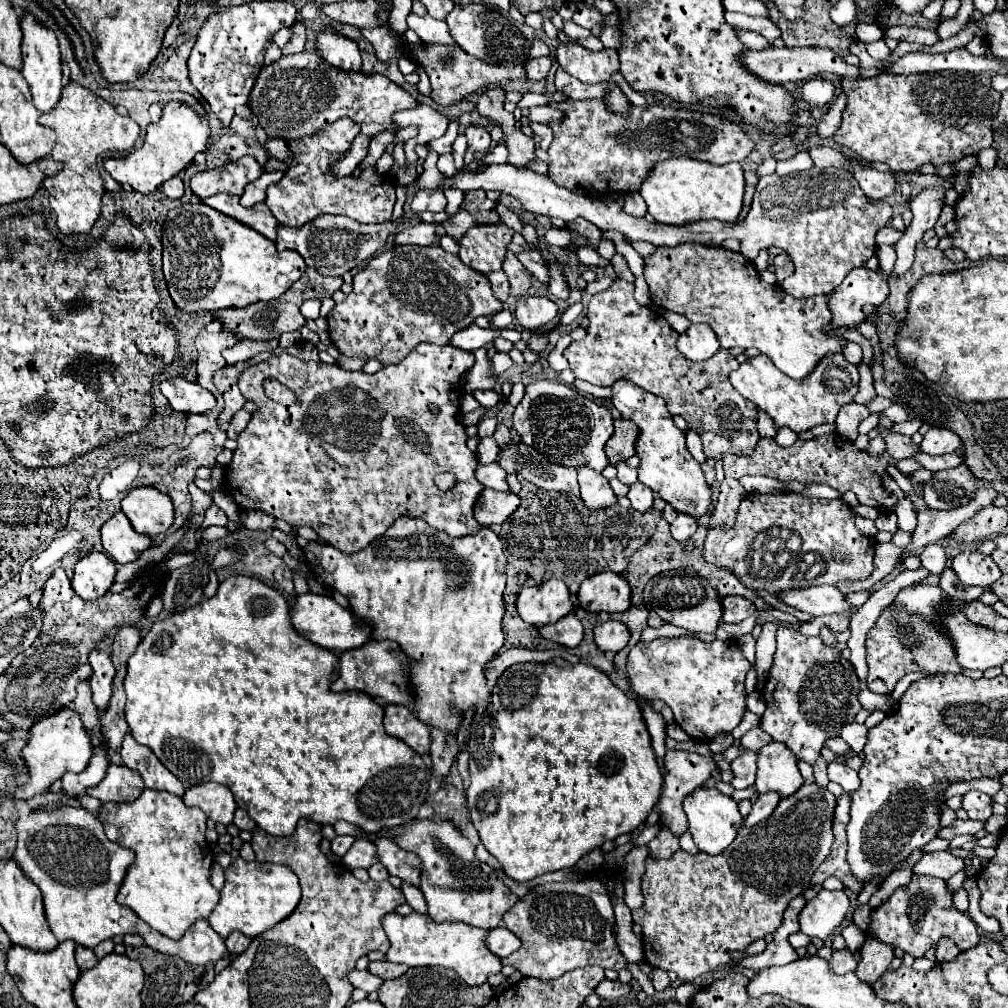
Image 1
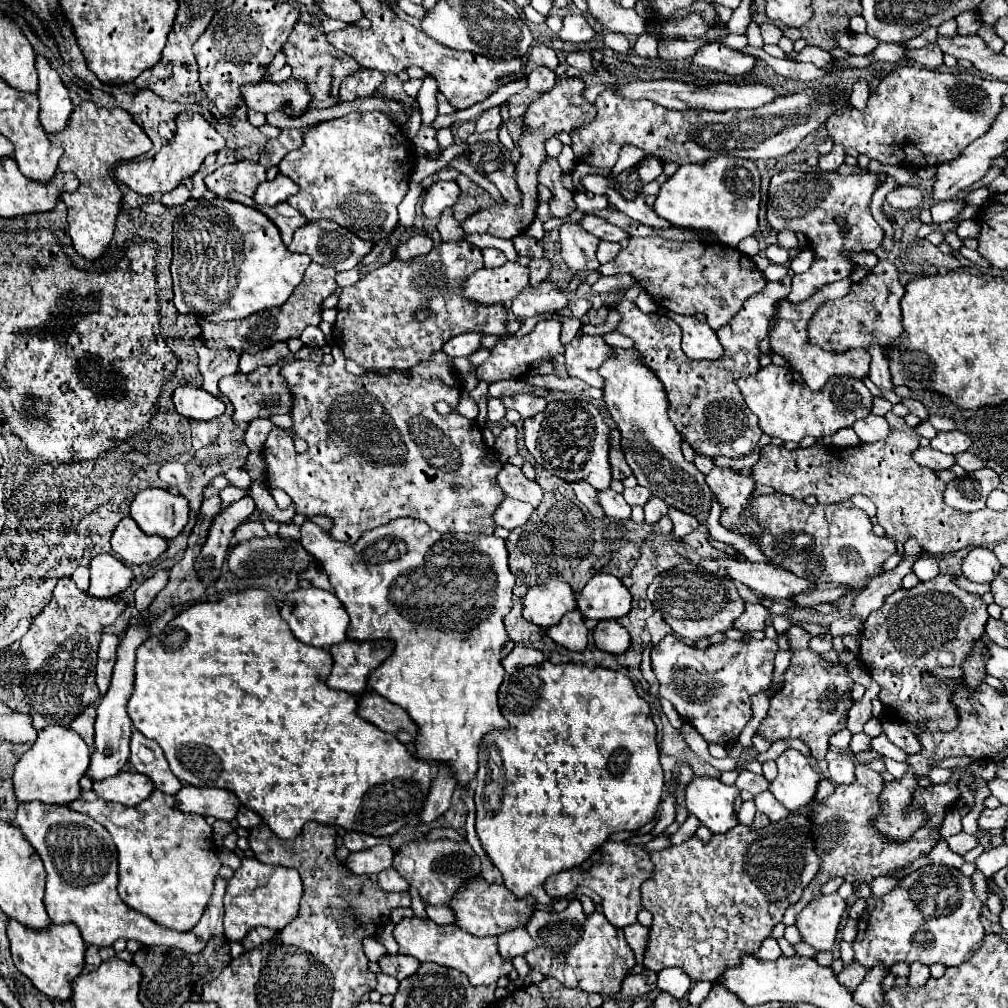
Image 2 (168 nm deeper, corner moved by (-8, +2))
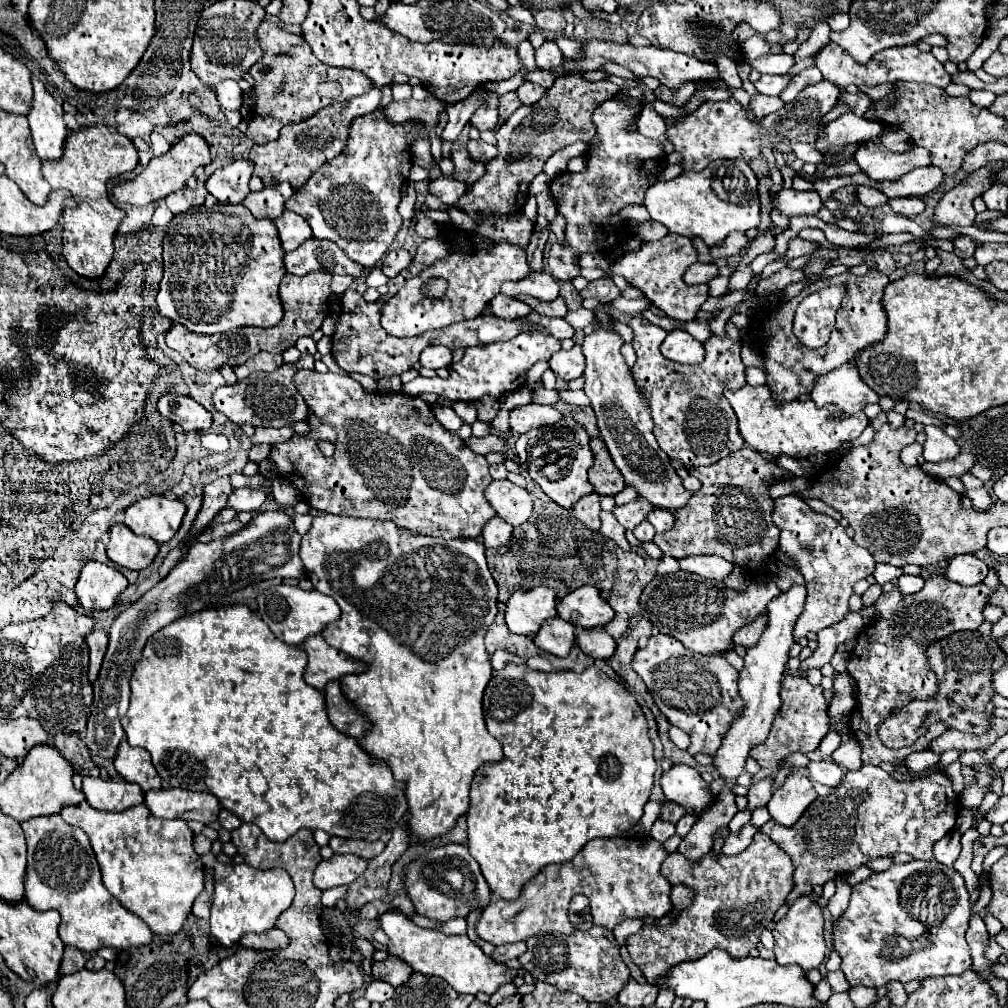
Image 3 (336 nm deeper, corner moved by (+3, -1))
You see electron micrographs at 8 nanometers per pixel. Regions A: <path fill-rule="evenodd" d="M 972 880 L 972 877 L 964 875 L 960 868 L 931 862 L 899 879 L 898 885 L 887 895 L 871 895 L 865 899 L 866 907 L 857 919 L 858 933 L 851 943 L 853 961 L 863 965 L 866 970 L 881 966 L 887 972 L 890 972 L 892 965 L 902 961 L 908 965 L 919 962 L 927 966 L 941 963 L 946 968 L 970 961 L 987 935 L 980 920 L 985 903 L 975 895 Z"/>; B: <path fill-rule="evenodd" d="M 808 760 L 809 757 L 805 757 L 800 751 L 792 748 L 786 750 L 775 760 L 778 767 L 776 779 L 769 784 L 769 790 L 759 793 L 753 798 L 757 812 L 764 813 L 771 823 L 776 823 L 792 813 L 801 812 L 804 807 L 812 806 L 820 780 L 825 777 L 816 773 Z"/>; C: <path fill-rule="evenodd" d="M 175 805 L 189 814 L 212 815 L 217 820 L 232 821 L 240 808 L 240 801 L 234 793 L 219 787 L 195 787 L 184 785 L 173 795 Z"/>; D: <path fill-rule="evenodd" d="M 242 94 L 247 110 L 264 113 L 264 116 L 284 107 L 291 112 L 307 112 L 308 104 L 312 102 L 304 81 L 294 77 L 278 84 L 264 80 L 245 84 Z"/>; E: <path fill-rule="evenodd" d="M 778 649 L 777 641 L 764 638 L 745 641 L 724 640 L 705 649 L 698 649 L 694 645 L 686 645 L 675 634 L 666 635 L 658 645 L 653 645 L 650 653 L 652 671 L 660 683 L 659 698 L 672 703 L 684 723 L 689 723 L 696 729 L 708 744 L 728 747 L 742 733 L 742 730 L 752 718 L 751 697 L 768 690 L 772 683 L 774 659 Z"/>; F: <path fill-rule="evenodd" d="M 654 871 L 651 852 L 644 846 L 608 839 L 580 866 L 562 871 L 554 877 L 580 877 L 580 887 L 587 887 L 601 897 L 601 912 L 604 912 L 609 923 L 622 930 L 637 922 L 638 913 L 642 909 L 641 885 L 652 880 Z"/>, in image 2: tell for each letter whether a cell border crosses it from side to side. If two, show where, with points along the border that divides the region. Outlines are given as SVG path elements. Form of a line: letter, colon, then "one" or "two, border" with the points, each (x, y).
A: one
B: two, border (768, 790), (780, 802), (792, 812)
C: one
D: one
E: one
F: one

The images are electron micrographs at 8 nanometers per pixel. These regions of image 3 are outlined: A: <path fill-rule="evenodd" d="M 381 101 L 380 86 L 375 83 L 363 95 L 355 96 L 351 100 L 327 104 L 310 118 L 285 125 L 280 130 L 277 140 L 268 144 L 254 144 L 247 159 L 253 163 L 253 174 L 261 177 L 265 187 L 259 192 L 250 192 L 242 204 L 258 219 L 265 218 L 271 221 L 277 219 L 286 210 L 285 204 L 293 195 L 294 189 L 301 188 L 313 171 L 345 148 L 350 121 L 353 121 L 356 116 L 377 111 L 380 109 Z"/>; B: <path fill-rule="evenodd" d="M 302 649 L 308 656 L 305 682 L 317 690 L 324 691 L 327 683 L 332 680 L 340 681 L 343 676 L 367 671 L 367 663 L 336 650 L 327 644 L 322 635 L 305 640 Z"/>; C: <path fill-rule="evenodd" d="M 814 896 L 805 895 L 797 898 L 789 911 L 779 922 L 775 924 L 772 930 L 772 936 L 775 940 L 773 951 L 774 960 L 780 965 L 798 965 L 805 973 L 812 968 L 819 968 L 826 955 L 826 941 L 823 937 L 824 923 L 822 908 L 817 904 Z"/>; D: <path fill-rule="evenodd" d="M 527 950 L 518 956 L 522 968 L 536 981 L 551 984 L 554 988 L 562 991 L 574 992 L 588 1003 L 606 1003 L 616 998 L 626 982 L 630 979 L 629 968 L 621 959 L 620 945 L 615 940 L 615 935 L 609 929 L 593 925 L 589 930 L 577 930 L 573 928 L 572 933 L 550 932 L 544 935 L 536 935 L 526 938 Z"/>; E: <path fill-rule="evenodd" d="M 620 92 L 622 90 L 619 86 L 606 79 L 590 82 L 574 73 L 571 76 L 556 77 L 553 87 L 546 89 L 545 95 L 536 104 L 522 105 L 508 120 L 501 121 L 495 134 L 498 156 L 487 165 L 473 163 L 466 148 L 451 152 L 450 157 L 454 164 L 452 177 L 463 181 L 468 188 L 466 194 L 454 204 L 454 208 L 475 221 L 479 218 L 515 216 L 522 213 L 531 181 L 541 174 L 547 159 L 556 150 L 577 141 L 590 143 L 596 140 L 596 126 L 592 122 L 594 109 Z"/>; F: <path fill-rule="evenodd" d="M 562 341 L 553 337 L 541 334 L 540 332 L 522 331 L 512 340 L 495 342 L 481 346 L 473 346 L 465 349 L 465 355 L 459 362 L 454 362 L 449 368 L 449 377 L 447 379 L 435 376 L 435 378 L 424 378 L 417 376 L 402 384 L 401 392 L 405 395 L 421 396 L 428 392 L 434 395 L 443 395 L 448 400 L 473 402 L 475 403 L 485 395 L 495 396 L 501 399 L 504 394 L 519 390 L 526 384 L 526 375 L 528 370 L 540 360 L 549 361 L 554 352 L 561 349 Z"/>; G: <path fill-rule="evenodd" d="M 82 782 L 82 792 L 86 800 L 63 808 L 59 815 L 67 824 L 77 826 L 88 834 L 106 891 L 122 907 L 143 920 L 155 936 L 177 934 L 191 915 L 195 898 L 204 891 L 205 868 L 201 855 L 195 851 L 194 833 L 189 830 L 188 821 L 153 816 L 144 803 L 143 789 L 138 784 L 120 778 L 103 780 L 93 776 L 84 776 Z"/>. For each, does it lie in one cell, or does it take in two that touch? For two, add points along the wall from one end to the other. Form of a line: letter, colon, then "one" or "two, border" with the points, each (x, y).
A: two, border (265, 186), (287, 181), (294, 188)
B: one
C: one
D: one
E: two, border (485, 165), (484, 174), (468, 189)
F: one
G: two, border (86, 798), (86, 801), (93, 807), (112, 811), (121, 811), (127, 807), (143, 803)

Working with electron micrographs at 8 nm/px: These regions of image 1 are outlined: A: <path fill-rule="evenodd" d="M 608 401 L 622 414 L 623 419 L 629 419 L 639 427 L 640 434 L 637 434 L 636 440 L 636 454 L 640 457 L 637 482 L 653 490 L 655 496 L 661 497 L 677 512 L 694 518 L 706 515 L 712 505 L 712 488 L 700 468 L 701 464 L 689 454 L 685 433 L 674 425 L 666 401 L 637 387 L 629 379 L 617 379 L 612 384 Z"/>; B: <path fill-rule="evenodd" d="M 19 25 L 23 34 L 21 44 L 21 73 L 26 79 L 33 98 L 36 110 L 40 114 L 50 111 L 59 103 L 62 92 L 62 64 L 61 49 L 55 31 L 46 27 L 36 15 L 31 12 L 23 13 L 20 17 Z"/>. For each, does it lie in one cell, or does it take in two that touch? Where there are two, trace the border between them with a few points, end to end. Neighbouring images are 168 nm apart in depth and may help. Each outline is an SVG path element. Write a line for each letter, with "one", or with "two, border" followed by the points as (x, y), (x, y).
A: one
B: one

